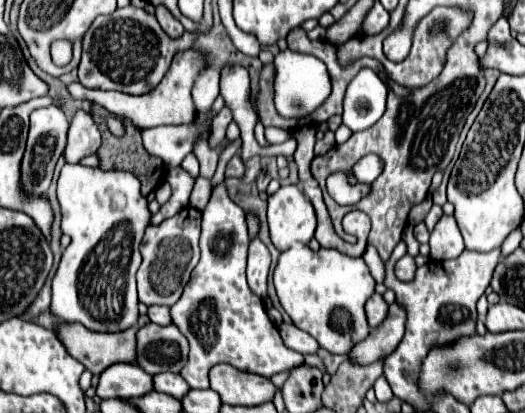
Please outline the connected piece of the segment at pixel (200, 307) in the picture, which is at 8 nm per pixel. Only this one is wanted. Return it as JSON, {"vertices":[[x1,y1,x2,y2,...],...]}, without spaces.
{"vertices":[[224,184,216,186,202,212,200,262,192,270,180,300,170,308,172,324,188,338,190,344,188,362,180,370,180,376,190,388,208,388,208,370,220,362,260,376,274,376,304,362,298,352,284,346,276,326,266,316,262,300,252,296,248,290,248,242,248,226,242,208,228,198]]}

